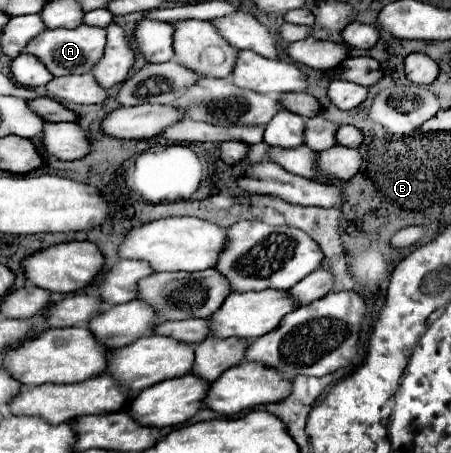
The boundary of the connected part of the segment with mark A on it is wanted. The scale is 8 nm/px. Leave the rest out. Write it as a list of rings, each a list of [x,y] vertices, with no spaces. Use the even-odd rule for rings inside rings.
[[[78,26],[74,30],[44,30],[28,46],[22,50],[26,54],[34,54],[54,76],[68,76],[68,74],[86,74],[92,66],[102,58],[106,46],[106,30],[94,26]]]

